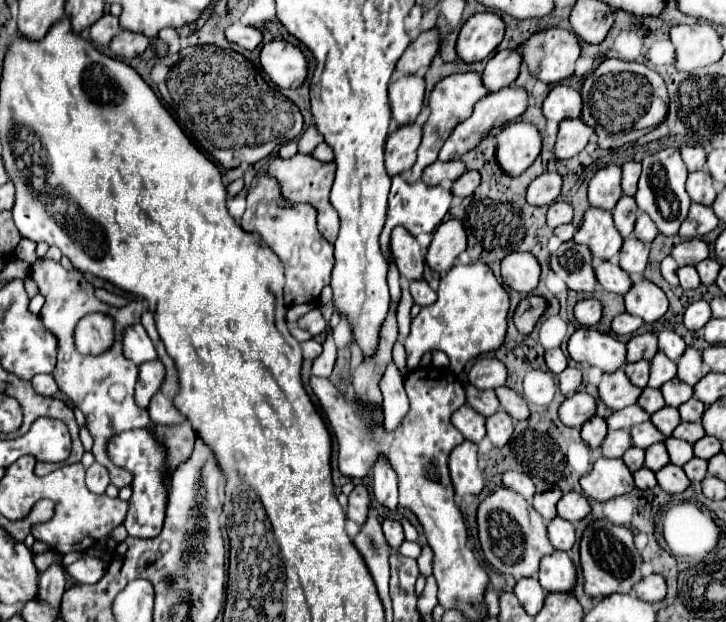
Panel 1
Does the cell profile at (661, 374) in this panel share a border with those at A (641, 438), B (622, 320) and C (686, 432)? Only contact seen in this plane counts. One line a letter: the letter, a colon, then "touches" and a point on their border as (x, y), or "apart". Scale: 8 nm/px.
A: apart
B: apart
C: apart

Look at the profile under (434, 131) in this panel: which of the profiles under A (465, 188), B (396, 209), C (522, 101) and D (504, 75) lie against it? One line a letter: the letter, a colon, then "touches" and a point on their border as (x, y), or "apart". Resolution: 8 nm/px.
A: apart
B: touches (415, 183)
C: touches (460, 122)
D: touches (485, 85)

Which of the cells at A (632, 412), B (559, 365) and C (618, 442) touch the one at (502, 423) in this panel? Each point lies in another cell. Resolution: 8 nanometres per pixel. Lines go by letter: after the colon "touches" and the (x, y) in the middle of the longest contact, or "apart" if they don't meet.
A: apart
B: apart
C: apart

